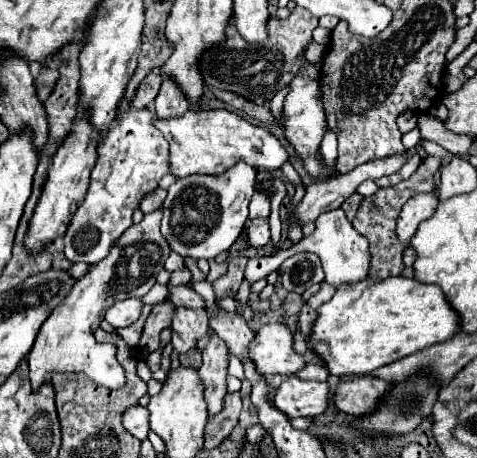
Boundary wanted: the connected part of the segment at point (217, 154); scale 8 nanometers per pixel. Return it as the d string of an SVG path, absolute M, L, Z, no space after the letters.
M187 110L183 116L167 120L157 118L153 124L169 142L169 168L177 178L191 174L219 174L235 164L235 160L245 160L257 170L273 172L289 160L287 150L269 130L249 124L229 110Z

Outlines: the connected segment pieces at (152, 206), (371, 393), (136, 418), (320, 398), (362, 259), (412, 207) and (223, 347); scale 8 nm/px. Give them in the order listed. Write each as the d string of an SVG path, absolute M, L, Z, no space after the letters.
M155 188L155 190L147 192L147 194L143 196L143 200L139 202L139 210L141 210L143 214L147 214L147 212L153 212L153 210L161 208L163 196L167 196L167 192L161 190L161 188Z
M371 374L365 376L353 376L351 380L341 380L333 402L339 412L351 414L351 416L363 416L367 410L375 410L379 398L387 392L389 384L381 378L375 378Z
M129 406L125 412L123 412L123 428L127 432L131 432L135 438L139 440L145 440L147 434L149 434L149 414L147 414L147 408L143 406Z
M289 376L281 382L273 396L273 404L289 418L319 416L327 410L329 384L315 380L301 380Z
M341 208L323 212L315 220L315 232L301 242L301 252L313 252L321 258L323 270L325 270L325 280L333 284L335 288L339 284L351 284L367 278L367 268L369 268L369 244L367 240L351 226L351 222L345 218L345 212Z
M425 192L419 196L411 196L403 204L397 218L397 236L401 242L409 244L411 236L415 234L415 228L419 226L421 220L429 218L435 212L437 202L439 202L439 196L435 192Z
M211 334L205 348L201 350L201 356L203 364L199 368L199 376L205 382L205 400L211 414L223 408L223 396L227 394L225 378L229 366L229 348L217 334Z

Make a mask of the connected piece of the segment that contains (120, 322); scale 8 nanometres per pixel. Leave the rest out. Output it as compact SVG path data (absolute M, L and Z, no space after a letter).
M127 298L123 302L115 302L105 312L105 322L109 322L113 328L123 328L133 324L141 314L143 302L139 298Z

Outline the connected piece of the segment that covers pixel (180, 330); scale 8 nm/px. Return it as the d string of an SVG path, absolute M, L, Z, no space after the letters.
M175 308L171 316L171 344L177 354L195 348L203 336L209 334L207 314L203 308Z

